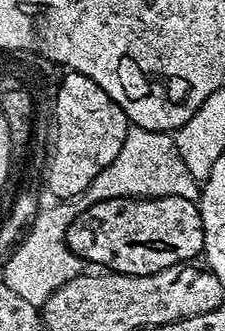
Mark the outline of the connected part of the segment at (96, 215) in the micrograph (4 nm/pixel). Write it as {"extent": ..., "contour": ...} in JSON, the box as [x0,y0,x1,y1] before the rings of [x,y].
{"extent":[83,192,205,272],"contour":[[[174,192],[162,196],[112,196],[90,203],[83,214],[83,222],[92,240],[105,253],[120,258],[124,267],[139,272],[160,270],[198,259],[203,242],[205,246],[203,214],[191,200]]]}

